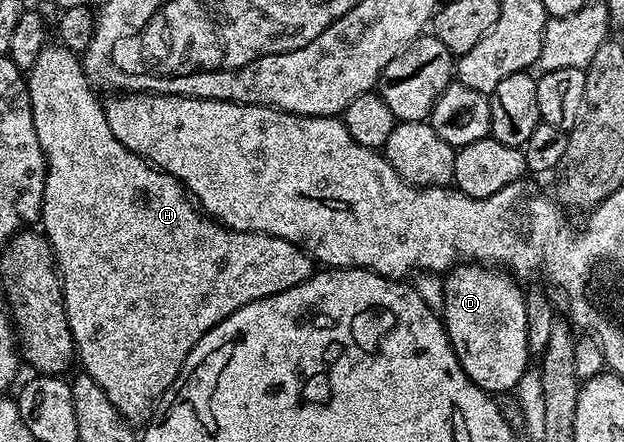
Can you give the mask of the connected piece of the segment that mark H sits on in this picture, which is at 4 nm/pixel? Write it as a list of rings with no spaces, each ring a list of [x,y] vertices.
[[[47,45],[43,47],[40,57],[36,57],[36,65],[32,65],[28,72],[26,88],[30,94],[32,105],[32,121],[36,125],[36,137],[46,154],[46,184],[42,198],[42,213],[40,227],[54,250],[54,261],[58,269],[58,278],[62,281],[62,299],[66,305],[66,316],[72,329],[72,337],[76,348],[77,358],[82,359],[81,370],[104,389],[108,401],[116,405],[116,409],[131,425],[145,425],[154,415],[154,404],[161,399],[162,394],[176,381],[188,353],[220,321],[224,321],[236,309],[248,305],[257,299],[263,299],[276,293],[284,293],[284,289],[292,289],[315,274],[316,263],[306,252],[284,241],[280,237],[265,235],[262,231],[234,231],[226,227],[217,219],[211,219],[196,206],[185,187],[172,178],[168,173],[141,159],[132,153],[116,137],[112,137],[112,129],[108,129],[105,106],[94,94],[95,88],[86,78],[84,63],[75,52],[69,51],[64,45]]]

